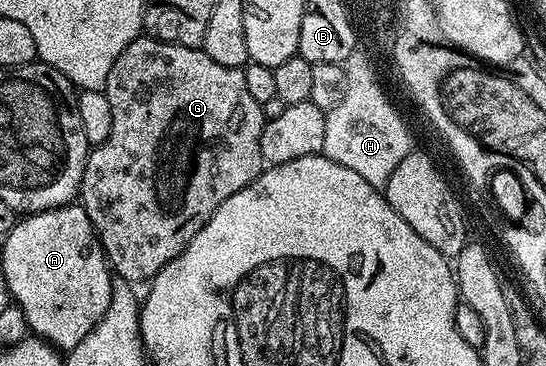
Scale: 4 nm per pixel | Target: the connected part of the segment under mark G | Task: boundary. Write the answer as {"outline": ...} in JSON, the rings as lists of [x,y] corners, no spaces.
{"outline":[[[142,34],[137,40],[131,40],[130,45],[114,58],[112,70],[106,72],[105,94],[112,106],[112,130],[102,144],[93,145],[86,153],[86,165],[82,175],[80,189],[80,203],[82,209],[94,227],[94,233],[102,244],[102,251],[106,253],[107,261],[117,279],[127,282],[143,280],[149,282],[154,279],[160,269],[172,258],[176,258],[200,234],[200,230],[216,214],[216,210],[232,194],[249,188],[264,171],[264,161],[260,154],[260,134],[262,133],[262,106],[258,96],[253,96],[244,82],[242,68],[220,66],[220,62],[212,62],[208,54],[201,47],[191,46],[186,42],[167,42],[159,40],[150,34]]]}

